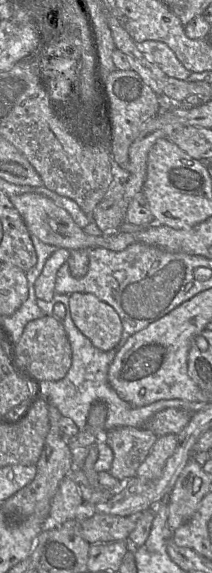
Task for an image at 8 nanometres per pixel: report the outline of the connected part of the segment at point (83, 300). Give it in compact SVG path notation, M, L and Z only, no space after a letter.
M81 292L70 294L68 303L74 324L94 347L109 351L119 343L122 323L113 307L91 293Z

